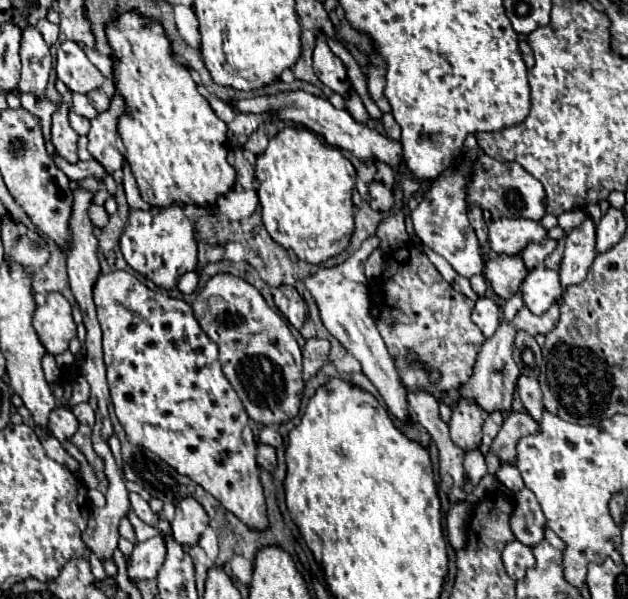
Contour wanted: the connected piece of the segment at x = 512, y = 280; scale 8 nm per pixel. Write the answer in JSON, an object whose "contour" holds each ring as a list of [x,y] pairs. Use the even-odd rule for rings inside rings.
{"contour":[[[494,254],[484,266],[486,280],[490,280],[494,292],[504,300],[512,298],[520,290],[526,274],[528,268],[520,254]]]}

